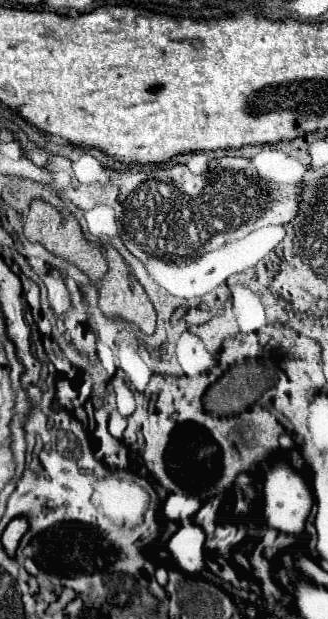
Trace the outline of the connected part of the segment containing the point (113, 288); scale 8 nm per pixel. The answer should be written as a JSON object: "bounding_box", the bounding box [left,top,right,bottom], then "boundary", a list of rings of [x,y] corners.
{"bounding_box":[99,246,155,336],"boundary":[[[105,246],[105,256],[107,256],[107,262],[109,262],[109,270],[101,278],[101,288],[99,288],[99,292],[101,292],[101,296],[99,296],[101,310],[109,318],[121,316],[127,322],[137,324],[147,336],[151,336],[155,332],[155,308],[153,308],[145,288],[137,282],[137,278],[131,274],[127,262],[121,258],[121,254],[113,246]]]}

